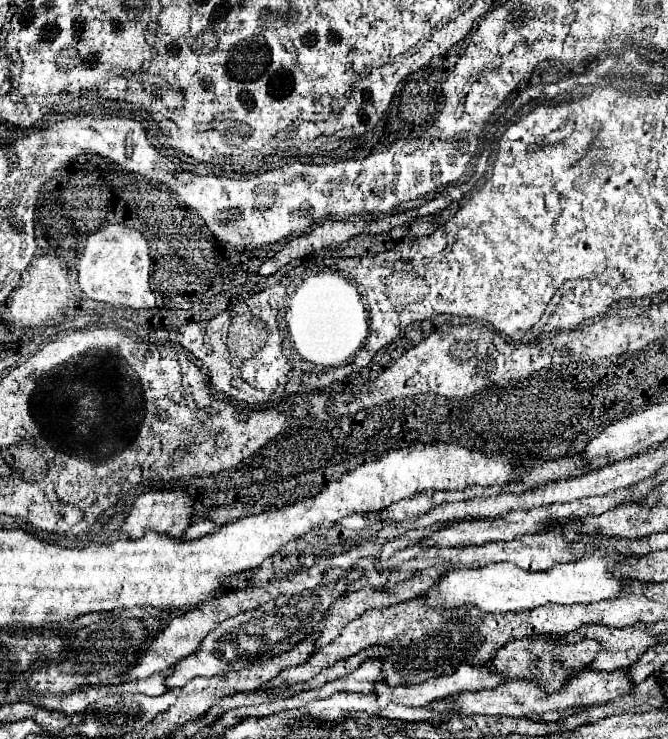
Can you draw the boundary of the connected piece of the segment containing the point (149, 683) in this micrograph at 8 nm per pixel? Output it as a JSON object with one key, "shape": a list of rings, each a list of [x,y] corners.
{"shape":[[[171,669],[137,681],[137,693],[143,693],[143,695],[163,695],[163,693],[167,693],[169,689],[165,687],[165,679],[169,677],[169,673],[171,673]]]}

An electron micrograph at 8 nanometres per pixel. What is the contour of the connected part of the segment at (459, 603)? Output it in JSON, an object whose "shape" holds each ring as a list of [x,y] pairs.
{"shape":[[[587,555],[579,561],[571,563],[559,563],[547,571],[527,573],[519,569],[517,565],[507,563],[495,563],[485,567],[453,567],[447,573],[443,573],[425,593],[421,593],[417,599],[423,599],[427,607],[451,611],[459,607],[477,607],[485,613],[513,613],[513,611],[527,611],[535,609],[547,603],[595,603],[601,599],[621,597],[633,583],[649,585],[643,579],[637,577],[621,577],[617,575],[619,567],[627,565],[631,567],[633,561],[641,559],[641,555]]]}

